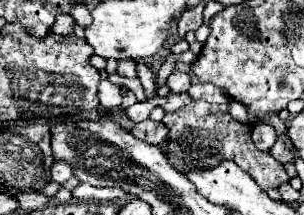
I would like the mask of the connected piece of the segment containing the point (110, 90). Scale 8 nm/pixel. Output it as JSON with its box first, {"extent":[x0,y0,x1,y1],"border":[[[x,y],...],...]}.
{"extent":[98,80,122,111],"border":[[[102,80],[102,82],[100,82],[98,96],[100,96],[99,107],[101,110],[111,111],[119,107],[122,103],[120,88],[114,86],[114,84],[108,82],[108,80]]]}

